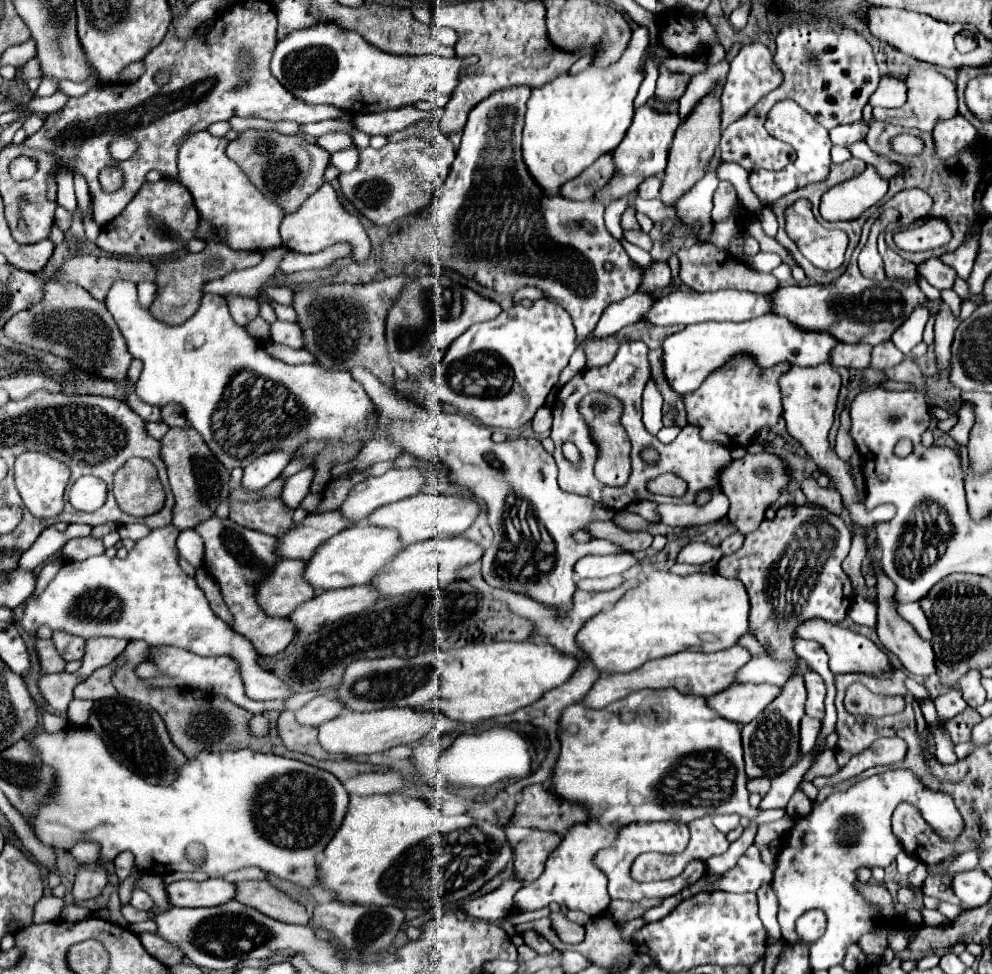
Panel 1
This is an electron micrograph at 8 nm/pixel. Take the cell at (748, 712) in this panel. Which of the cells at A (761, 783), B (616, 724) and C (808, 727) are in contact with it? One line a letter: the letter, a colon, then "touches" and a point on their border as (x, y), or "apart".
A: apart
B: touches (721, 715)
C: apart

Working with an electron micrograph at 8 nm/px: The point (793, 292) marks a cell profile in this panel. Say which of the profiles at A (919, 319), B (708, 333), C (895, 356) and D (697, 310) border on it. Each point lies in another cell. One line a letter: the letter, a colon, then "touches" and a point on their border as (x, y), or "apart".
A: touches (909, 315)
B: touches (802, 328)
C: touches (881, 342)
D: touches (769, 303)

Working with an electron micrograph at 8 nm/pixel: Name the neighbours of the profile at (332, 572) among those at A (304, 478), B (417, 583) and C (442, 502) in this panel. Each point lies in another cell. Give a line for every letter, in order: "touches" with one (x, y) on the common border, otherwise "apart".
A: apart
B: touches (387, 563)
C: touches (389, 528)

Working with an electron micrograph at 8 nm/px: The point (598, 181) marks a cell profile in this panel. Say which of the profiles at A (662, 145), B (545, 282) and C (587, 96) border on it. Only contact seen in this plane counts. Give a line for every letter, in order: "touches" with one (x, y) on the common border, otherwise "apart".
A: touches (610, 178)
B: touches (574, 200)
C: touches (581, 171)

